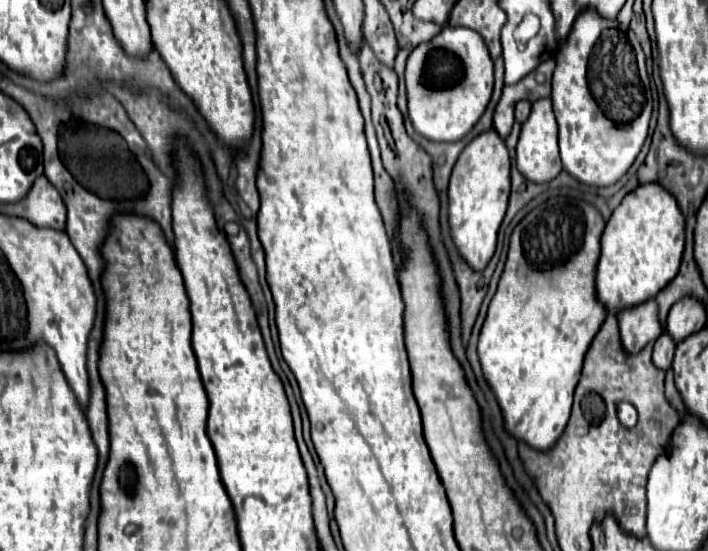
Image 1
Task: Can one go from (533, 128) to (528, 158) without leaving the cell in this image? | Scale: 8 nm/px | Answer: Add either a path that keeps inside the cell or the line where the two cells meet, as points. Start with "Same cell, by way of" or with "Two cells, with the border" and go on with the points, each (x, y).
Same cell, by way of (529, 139)

